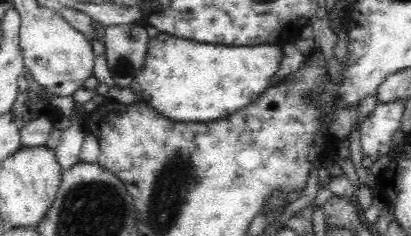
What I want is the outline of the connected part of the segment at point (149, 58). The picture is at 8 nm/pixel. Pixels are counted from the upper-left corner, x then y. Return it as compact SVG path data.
M158 32L156 36L146 40L144 64L134 80L133 87L139 91L141 102L155 108L167 120L212 122L218 118L226 118L226 116L234 114L234 110L240 110L242 106L254 102L264 90L269 88L273 76L280 68L282 57L282 49L277 44L216 46Z

